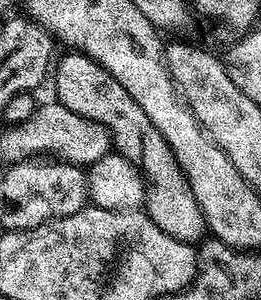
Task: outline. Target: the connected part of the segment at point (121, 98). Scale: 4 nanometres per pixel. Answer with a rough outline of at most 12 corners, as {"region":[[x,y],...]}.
{"region":[[68,50],[55,99],[108,129],[142,208],[190,245],[208,232],[166,138],[104,67]]}

